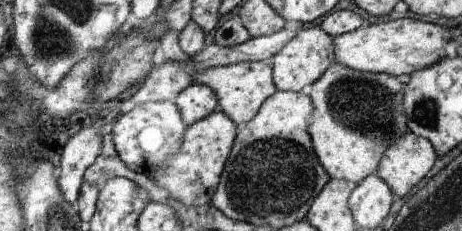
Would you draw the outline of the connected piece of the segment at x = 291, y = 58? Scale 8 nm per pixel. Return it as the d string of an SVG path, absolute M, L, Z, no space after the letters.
M322 26L305 28L299 31L291 42L287 42L285 48L279 50L272 59L275 84L279 90L283 91L307 91L336 63L336 59L334 38L327 34Z

